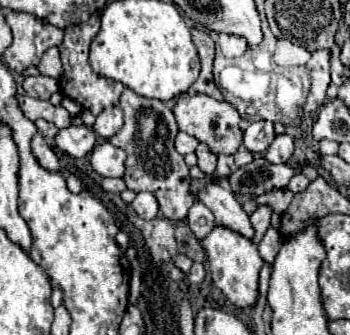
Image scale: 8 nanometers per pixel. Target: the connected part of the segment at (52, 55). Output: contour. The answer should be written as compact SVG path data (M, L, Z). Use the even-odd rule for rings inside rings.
M58 47L48 49L41 57L37 68L46 77L60 77L63 73L63 67Z

